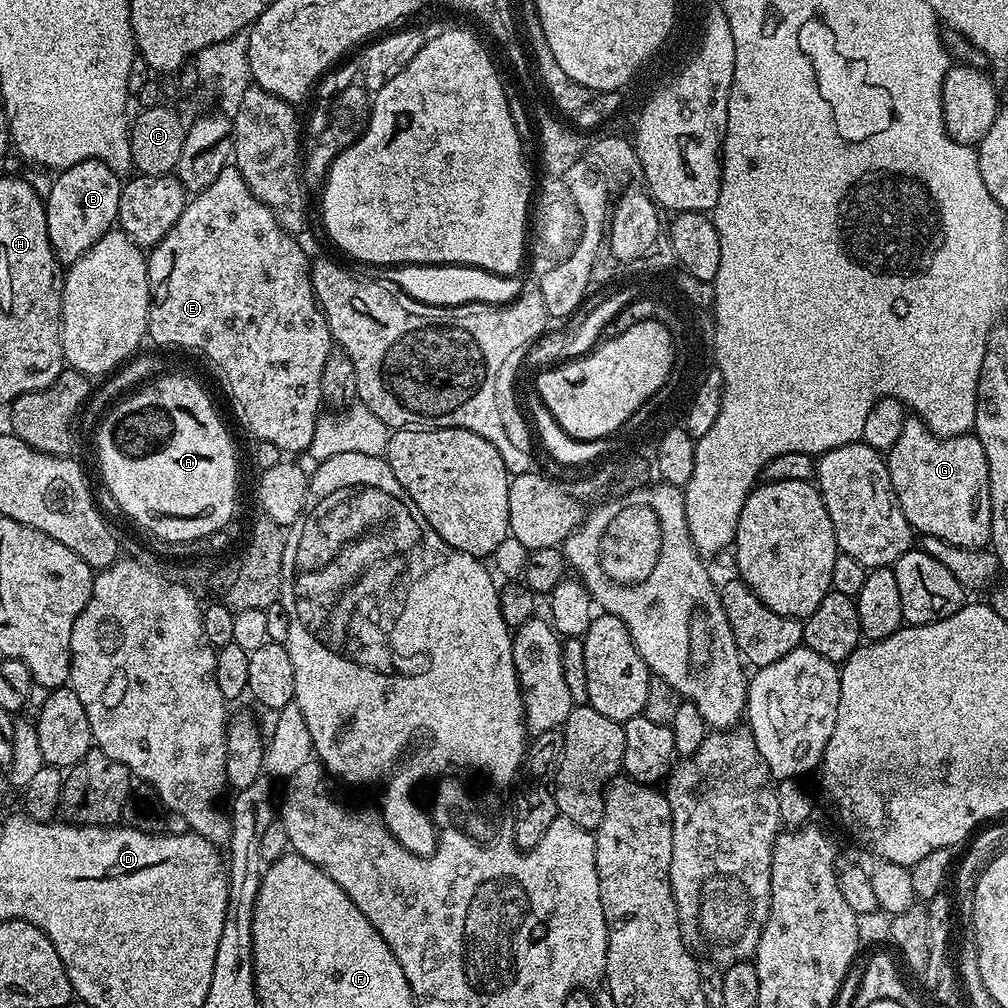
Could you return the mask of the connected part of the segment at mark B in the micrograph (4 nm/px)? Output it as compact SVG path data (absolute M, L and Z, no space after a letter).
M83 160L63 169L52 184L48 196L46 192L46 226L50 234L52 248L61 265L73 264L98 238L113 231L118 220L121 177L104 160Z

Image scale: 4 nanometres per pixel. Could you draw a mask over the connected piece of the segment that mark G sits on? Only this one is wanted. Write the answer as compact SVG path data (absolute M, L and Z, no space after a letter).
M919 418L905 419L898 440L886 453L889 482L895 502L909 525L921 537L933 535L942 542L971 549L983 549L992 535L992 511L988 506L988 467L982 442L975 434L962 436L935 436Z

